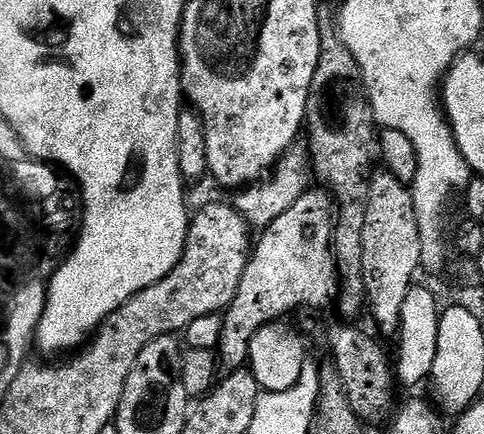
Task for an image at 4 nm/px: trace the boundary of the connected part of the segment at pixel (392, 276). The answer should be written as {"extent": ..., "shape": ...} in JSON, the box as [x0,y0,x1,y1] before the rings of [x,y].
{"extent":[362,175,422,337],"shape":[[[377,175],[370,186],[366,226],[362,230],[362,270],[366,304],[380,327],[379,335],[395,337],[400,331],[402,302],[406,302],[406,294],[414,286],[416,271],[422,268],[422,238],[411,187],[396,176],[383,175]]]}

